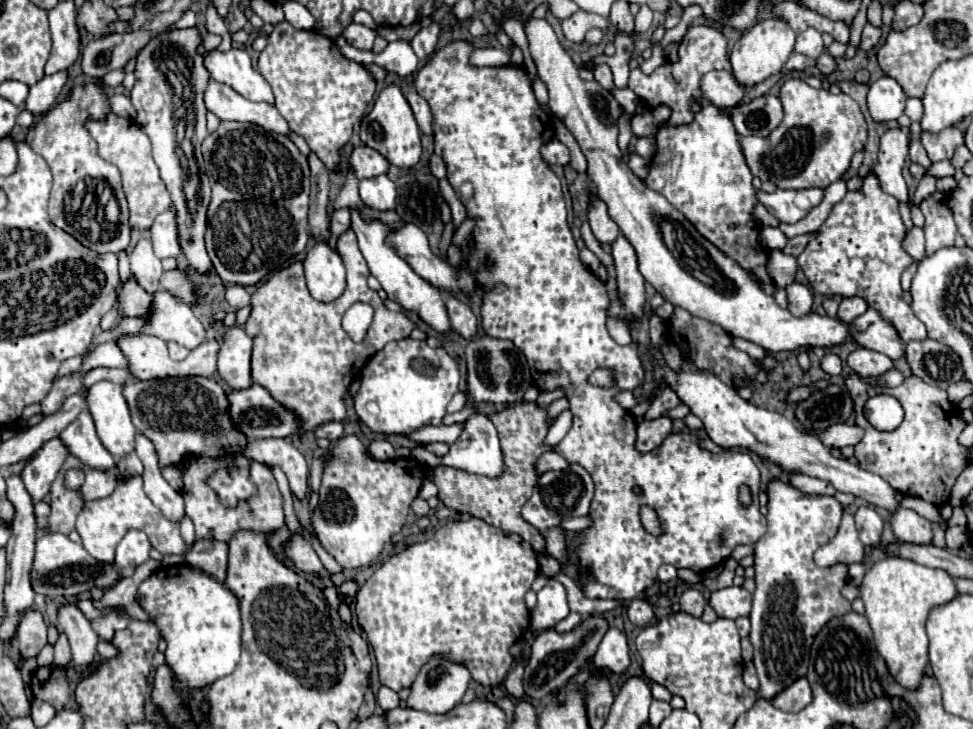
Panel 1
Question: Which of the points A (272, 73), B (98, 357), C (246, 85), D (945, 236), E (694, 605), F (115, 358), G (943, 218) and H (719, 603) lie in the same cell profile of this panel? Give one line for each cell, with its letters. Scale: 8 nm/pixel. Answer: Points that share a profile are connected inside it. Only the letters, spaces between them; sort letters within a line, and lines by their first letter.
A
B F
C
D G
E
H

